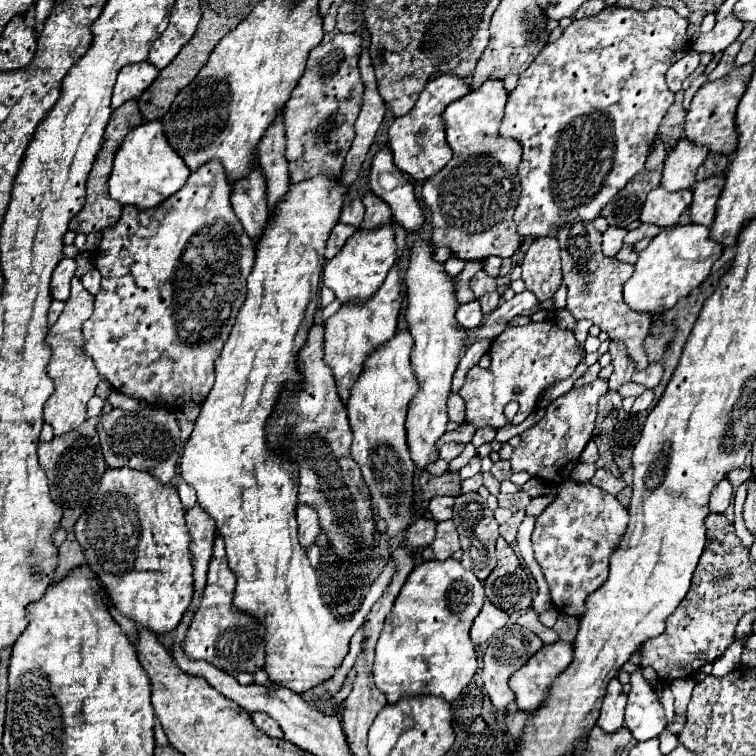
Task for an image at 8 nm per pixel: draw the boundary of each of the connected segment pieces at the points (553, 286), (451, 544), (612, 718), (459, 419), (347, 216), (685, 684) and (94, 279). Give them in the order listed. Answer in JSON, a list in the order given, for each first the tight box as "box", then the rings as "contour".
[{"box":[523,236,561,300],"contour":[[[551,236],[533,240],[523,258],[523,282],[537,300],[549,300],[561,286],[559,242]]]},{"box":[431,520,459,560],"contour":[[[451,520],[437,524],[437,538],[431,544],[437,560],[447,560],[455,550],[459,550],[459,534],[455,530],[455,524]]]},{"box":[597,680,627,732],"contour":[[[611,680],[607,686],[607,694],[603,698],[601,716],[597,720],[597,726],[605,732],[617,732],[623,728],[623,710],[625,710],[627,696],[623,692],[623,686],[619,680]]]},{"box":[447,392,465,424],"contour":[[[451,392],[449,400],[447,400],[447,412],[449,412],[449,420],[453,420],[457,424],[465,422],[465,404],[457,392]]]},{"box":[339,200,365,228],"contour":[[[353,200],[351,204],[347,204],[347,206],[341,210],[341,218],[339,218],[339,220],[341,220],[343,224],[351,224],[351,226],[359,228],[361,222],[363,222],[363,214],[365,214],[365,208],[363,208],[361,200]]]},{"box":[671,678,697,714],"contour":[[[681,678],[681,680],[673,680],[671,682],[671,690],[675,696],[675,710],[679,714],[683,714],[687,710],[687,704],[691,700],[691,690],[697,682],[693,678]]]},{"box":[81,270,101,296],"contour":[[[91,270],[91,272],[87,272],[83,278],[81,278],[81,282],[83,282],[83,286],[95,296],[97,292],[99,292],[99,284],[101,284],[101,274],[97,272],[97,270]]]}]

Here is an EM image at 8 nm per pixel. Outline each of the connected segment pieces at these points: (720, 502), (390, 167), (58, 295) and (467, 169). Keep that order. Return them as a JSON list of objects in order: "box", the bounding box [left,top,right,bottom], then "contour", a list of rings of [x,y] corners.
[{"box":[709,478,733,512],"contour":[[[723,478],[711,492],[711,502],[709,502],[711,512],[723,512],[729,506],[731,496],[733,496],[733,486],[727,478]]]},{"box":[369,148,423,232],"contour":[[[389,148],[375,154],[369,182],[371,190],[389,204],[393,218],[399,226],[403,226],[407,232],[419,232],[423,228],[423,208],[415,200],[411,182],[405,180],[405,176],[393,164]]]},{"box":[51,258,77,302],"contour":[[[63,258],[57,264],[57,268],[53,272],[53,278],[51,278],[51,296],[55,300],[65,302],[69,298],[69,282],[75,274],[75,268],[77,268],[77,264],[75,264],[73,258]]]},{"box":[423,80,521,260],"contour":[[[487,80],[479,90],[471,90],[461,100],[447,106],[443,120],[447,124],[447,142],[453,150],[453,160],[435,176],[427,178],[423,184],[423,202],[431,212],[435,248],[447,246],[461,260],[485,260],[489,256],[509,258],[521,244],[521,236],[513,224],[513,212],[517,198],[521,194],[521,184],[517,176],[517,166],[521,162],[521,144],[517,140],[503,138],[499,126],[503,120],[503,108],[507,102],[507,92],[501,80]]]}]

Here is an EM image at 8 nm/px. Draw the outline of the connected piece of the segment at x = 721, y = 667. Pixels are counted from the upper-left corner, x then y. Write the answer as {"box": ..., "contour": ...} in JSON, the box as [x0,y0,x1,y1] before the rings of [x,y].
{"box":[711,644,743,678],"contour":[[[731,644],[731,648],[727,648],[725,654],[719,660],[713,662],[713,672],[711,672],[713,676],[721,678],[721,676],[729,674],[731,670],[735,670],[741,664],[741,652],[743,652],[743,648],[733,648],[733,646],[737,646],[737,644]]]}

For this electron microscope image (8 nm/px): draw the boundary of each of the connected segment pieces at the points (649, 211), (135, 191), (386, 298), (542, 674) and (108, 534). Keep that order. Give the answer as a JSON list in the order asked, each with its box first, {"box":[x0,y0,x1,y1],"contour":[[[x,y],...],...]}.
[{"box":[641,188,691,228],"contour":[[[655,188],[649,192],[649,198],[641,210],[641,222],[655,224],[659,228],[675,226],[679,216],[691,206],[691,190],[667,192],[665,188]]]},{"box":[109,120,191,208],"contour":[[[151,120],[133,128],[133,132],[129,132],[129,136],[125,136],[125,140],[121,142],[109,178],[109,194],[121,204],[153,208],[159,206],[167,196],[183,188],[189,174],[191,172],[189,168],[185,168],[185,162],[177,156],[177,152],[173,152],[173,148],[169,148],[169,142],[165,140],[161,128],[161,120]]]},{"box":[325,264,403,402],"contour":[[[395,264],[381,288],[365,302],[343,304],[331,318],[325,320],[325,362],[333,370],[337,392],[343,402],[347,402],[353,384],[361,374],[361,364],[365,358],[381,344],[385,344],[397,332],[397,318],[403,304],[399,266]]]},{"box":[509,642,573,712],"contour":[[[553,642],[533,654],[531,660],[521,666],[509,680],[511,690],[515,692],[515,702],[519,710],[535,712],[545,700],[551,682],[571,664],[573,644],[571,642]]]},{"box":[73,468,193,634],"contour":[[[107,468],[97,488],[97,496],[93,496],[91,506],[81,514],[73,530],[77,542],[85,550],[91,570],[101,584],[105,584],[109,598],[119,612],[137,624],[149,626],[155,634],[171,632],[179,624],[193,598],[193,566],[189,556],[191,536],[185,526],[185,508],[173,484],[161,484],[149,472],[141,470]]]}]

